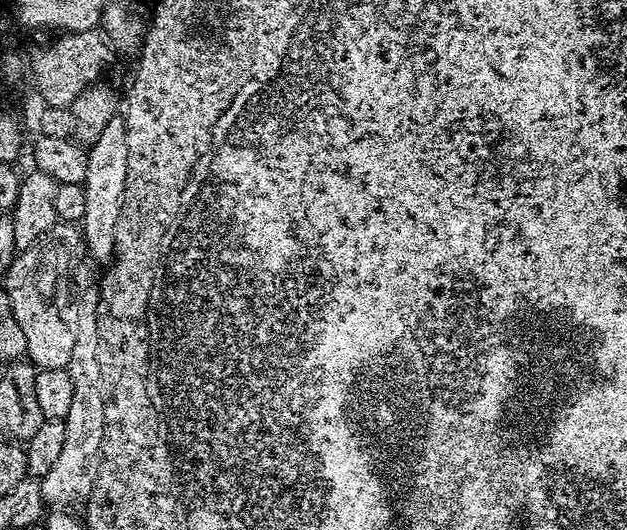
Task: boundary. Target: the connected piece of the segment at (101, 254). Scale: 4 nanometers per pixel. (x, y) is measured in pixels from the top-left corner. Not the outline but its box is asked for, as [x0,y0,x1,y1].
[80,116,128,268]

